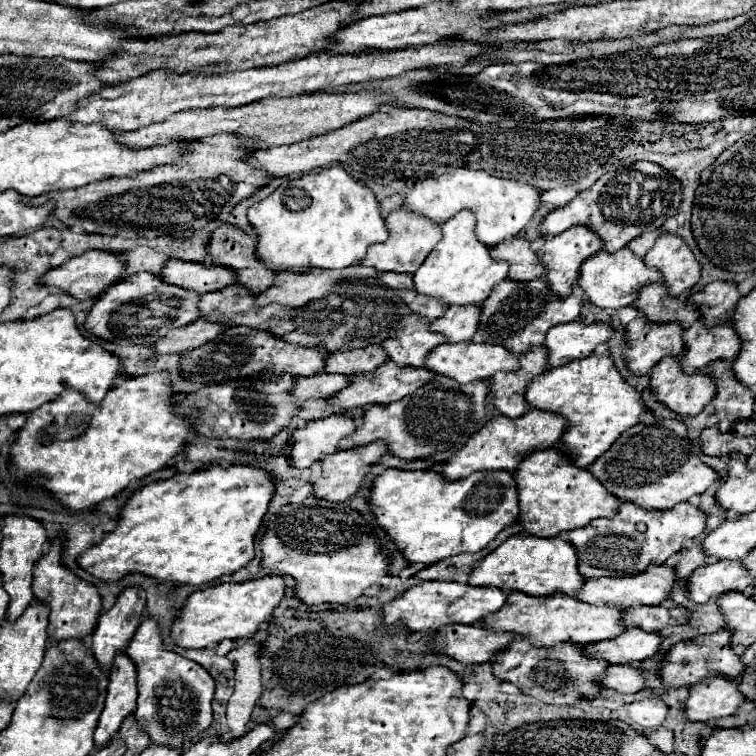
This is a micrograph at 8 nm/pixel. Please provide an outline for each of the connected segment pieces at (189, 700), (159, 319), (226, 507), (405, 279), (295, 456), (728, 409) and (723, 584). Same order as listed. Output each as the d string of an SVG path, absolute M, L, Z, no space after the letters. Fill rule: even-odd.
M144 618L130 646L126 648L126 654L130 656L130 660L134 660L138 674L138 706L134 718L140 730L148 734L150 742L168 748L182 748L194 744L200 734L212 724L212 676L204 668L200 668L200 664L168 652L162 644L160 630L154 620ZM174 682L182 682L184 686L170 686Z
M138 272L112 284L88 310L84 328L104 342L116 344L142 344L152 346L164 332L172 328L186 326L198 320L200 312L196 312L196 300L200 294L164 284L160 276Z
M210 466L192 474L176 474L168 480L152 482L130 496L118 514L118 524L98 544L78 556L78 566L102 582L118 582L128 574L140 572L160 582L204 584L232 574L254 558L254 536L268 510L274 484L268 472L250 466Z
M383 272L378 276L378 280L385 286L392 289L409 288L413 285L410 274L396 274L394 272Z
M334 414L322 420L306 422L306 426L292 432L290 444L290 466L294 468L308 468L322 454L332 454L338 450L338 442L354 432L354 420Z
M730 360L708 364L708 368L704 368L704 374L716 382L716 396L712 400L712 406L716 408L714 414L718 416L720 432L730 432L734 422L752 416L754 394L736 380Z
M722 560L696 568L686 580L686 590L692 602L704 604L712 596L720 596L726 592L746 592L748 574L744 572L744 568L740 568L738 560Z

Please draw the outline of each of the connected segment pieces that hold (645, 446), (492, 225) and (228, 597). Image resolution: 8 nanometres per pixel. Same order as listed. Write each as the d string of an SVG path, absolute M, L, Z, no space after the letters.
M678 420L636 424L620 434L612 448L594 460L586 470L592 472L594 478L620 500L652 510L674 508L690 496L702 494L706 488L720 482L720 476L712 468L702 464L698 456L688 454L686 436L674 436L674 432L686 432L686 426Z
M456 168L448 174L436 178L424 178L414 184L414 188L406 194L402 206L418 216L426 216L434 224L444 224L460 210L470 210L476 216L476 238L494 248L496 244L514 238L534 216L540 206L540 192L528 184L502 180L490 176L484 170L470 170L470 168Z
M264 576L240 584L214 584L206 590L198 590L180 608L180 614L172 622L170 636L182 648L214 648L220 640L250 638L258 626L272 616L274 608L284 598L284 578Z

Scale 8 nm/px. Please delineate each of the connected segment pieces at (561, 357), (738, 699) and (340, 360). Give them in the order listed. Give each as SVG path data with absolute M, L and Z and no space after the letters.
M574 320L568 324L558 324L546 334L544 340L548 352L548 366L556 368L572 360L580 360L592 354L594 348L598 344L604 344L612 334L612 326L602 322L584 324L582 320Z
M710 676L690 686L684 716L690 722L708 722L710 718L732 716L742 702L744 696L740 696L738 682L730 682L724 676Z
M374 344L372 348L360 348L360 350L336 350L326 356L324 372L352 376L358 372L372 372L382 362L386 362L384 352L380 352L380 346Z

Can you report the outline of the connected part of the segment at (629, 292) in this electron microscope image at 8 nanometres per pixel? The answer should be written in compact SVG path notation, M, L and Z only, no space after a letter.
M622 248L614 254L608 254L600 250L596 256L590 256L582 266L580 266L580 276L578 276L578 286L584 290L586 300L598 308L624 308L630 306L632 300L636 300L636 292L644 284L660 282L662 276L656 268L648 268L642 258L634 256L628 248Z

